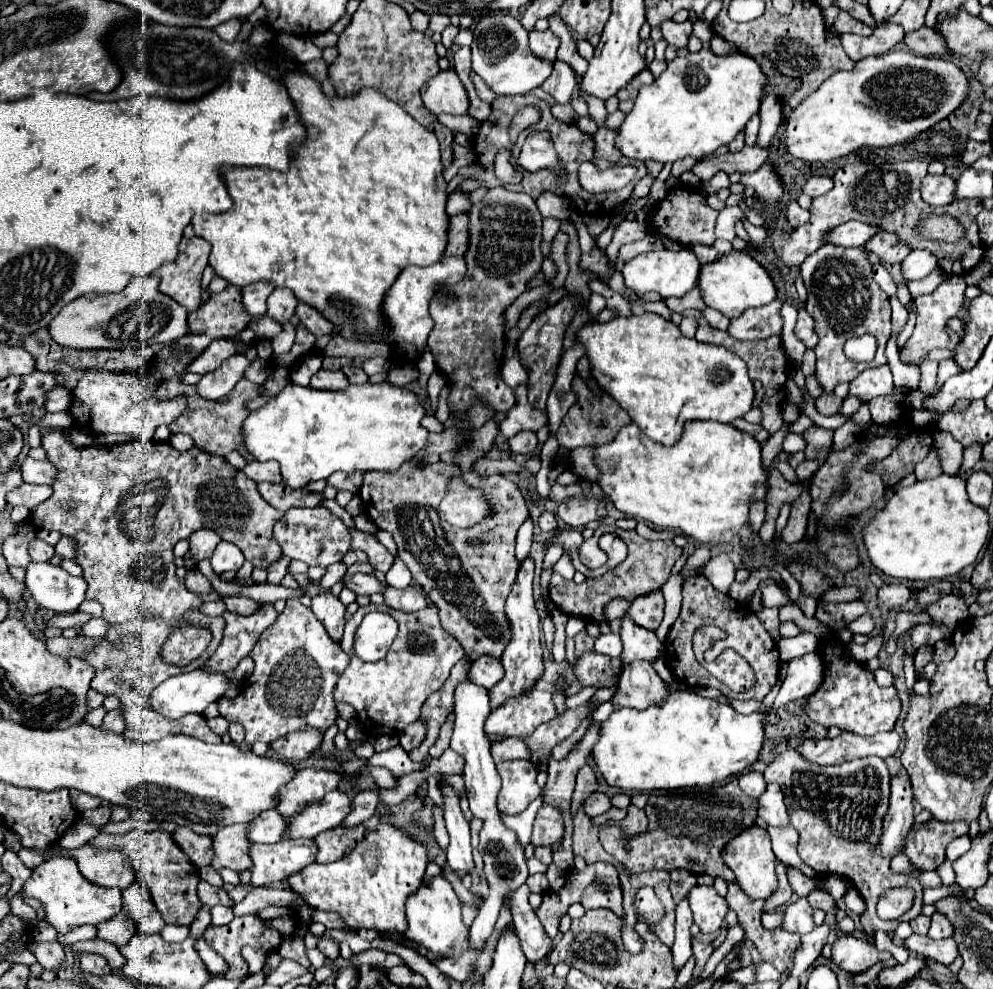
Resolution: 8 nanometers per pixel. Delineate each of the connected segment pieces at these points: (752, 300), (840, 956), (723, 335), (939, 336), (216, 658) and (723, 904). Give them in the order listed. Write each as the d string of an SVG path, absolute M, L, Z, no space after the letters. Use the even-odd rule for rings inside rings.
M732 250L730 254L722 254L710 264L702 264L698 274L698 290L706 306L722 312L728 318L736 318L746 308L764 306L776 298L776 288L768 272L746 252L738 252L738 250Z
M842 936L832 946L832 962L846 972L864 972L888 958L888 952L880 952L872 942L856 936Z
M686 310L684 316L694 316L700 326L696 332L696 340L698 342L708 342L708 344L716 344L716 346L724 346L730 352L734 352L736 356L740 356L746 364L748 364L748 374L752 380L760 380L764 386L764 398L760 404L762 410L762 426L768 430L768 434L774 434L776 430L782 428L782 402L784 402L784 394L786 394L786 380L788 380L788 372L792 370L792 364L786 358L786 350L782 346L782 338L780 336L772 336L764 342L736 342L736 338L732 338L728 332L720 332L720 330L712 330L706 320L702 318L702 314L698 310Z
M948 276L932 294L914 298L914 302L918 306L918 322L916 322L916 330L914 330L912 338L908 340L906 348L900 350L902 360L910 360L912 364L920 364L932 348L948 344L948 334L946 334L944 328L946 328L948 318L956 316L956 312L962 310L962 306L964 306L964 290L966 290L964 276Z
M262 604L262 610L252 616L240 616L226 610L222 618L226 622L224 636L210 660L200 666L204 672L232 672L238 662L252 652L260 634L276 620L276 610L272 604Z
M694 886L688 894L688 902L694 924L700 928L700 932L710 934L722 928L724 916L728 912L728 902L718 896L714 886Z

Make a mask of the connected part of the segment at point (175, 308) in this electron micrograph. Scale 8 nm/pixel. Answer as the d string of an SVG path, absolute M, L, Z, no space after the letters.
M142 276L142 278L132 278L130 284L116 294L80 296L78 300L66 304L56 314L56 318L48 326L48 332L54 342L74 350L124 350L124 348L134 348L134 344L146 344L146 346L170 344L188 334L188 310L184 310L172 298L160 294L158 284L160 284L158 276Z

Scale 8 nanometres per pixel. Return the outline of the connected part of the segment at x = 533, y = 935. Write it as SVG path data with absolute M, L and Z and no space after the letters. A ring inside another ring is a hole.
M524 884L510 896L510 912L514 918L516 934L520 938L520 946L524 950L524 956L528 962L538 962L546 958L554 946L554 940L544 934L544 928L540 920L536 918L536 912L528 904L530 888Z

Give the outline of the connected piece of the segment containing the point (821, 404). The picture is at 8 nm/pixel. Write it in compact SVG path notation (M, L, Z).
M820 394L818 400L816 400L816 408L820 414L824 416L832 416L832 414L838 414L838 408L842 404L842 398L834 396L834 394Z

